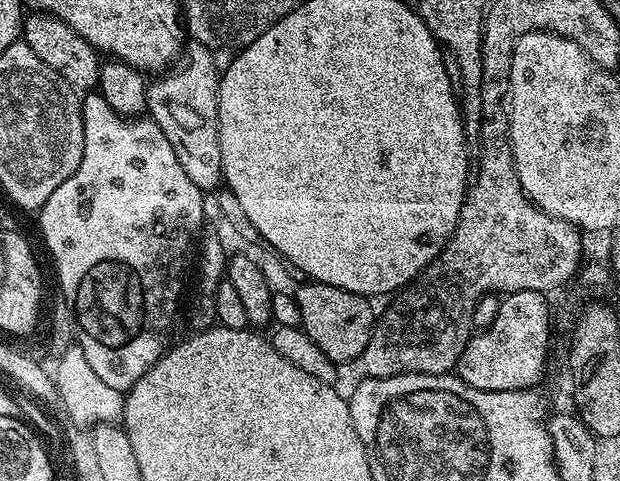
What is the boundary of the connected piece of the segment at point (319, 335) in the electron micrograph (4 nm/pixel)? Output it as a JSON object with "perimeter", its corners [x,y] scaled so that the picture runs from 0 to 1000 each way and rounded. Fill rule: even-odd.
{"perimeter":[[[498,582],[490,590],[497,593],[484,593],[474,601],[484,682],[494,688],[494,696],[500,696],[500,705],[506,705],[506,713],[513,713],[513,723],[542,753],[544,761],[579,753],[606,676],[610,651],[608,644],[600,644],[602,628],[584,609],[558,605],[532,588]]]}

